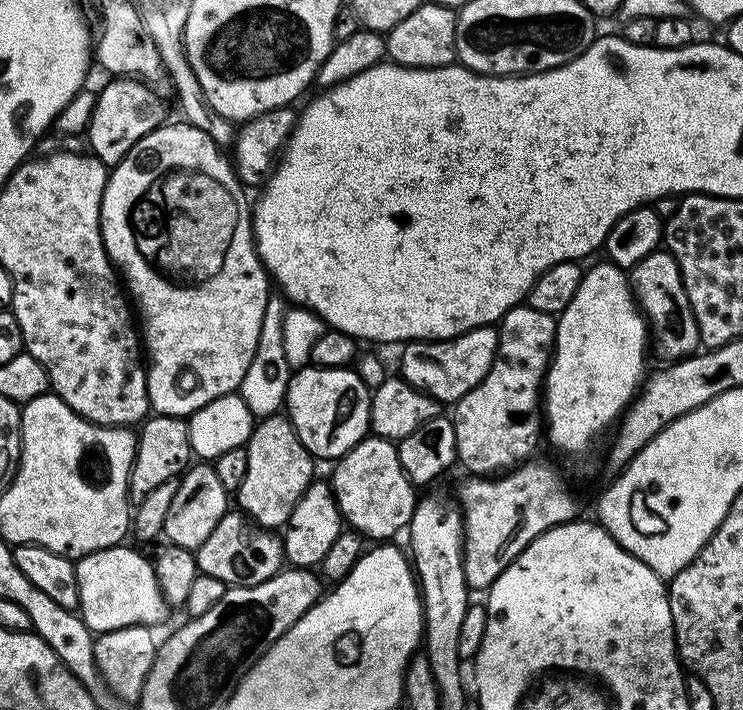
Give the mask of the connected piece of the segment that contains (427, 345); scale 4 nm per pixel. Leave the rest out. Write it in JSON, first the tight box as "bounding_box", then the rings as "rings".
{"bounding_box":[398,327,500,406],"rings":[[[495,327],[472,328],[461,336],[449,340],[430,340],[427,342],[408,342],[403,345],[398,375],[410,386],[440,401],[441,405],[452,406],[461,400],[490,370],[496,357],[500,333]]]}

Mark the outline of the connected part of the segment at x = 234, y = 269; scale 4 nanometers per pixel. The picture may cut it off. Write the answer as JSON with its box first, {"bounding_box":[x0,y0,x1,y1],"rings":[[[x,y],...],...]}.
{"bounding_box":[100,122,270,418],"rings":[[[165,122],[153,132],[142,137],[122,158],[120,164],[111,169],[108,185],[103,191],[100,229],[104,235],[104,249],[108,251],[113,265],[122,273],[127,291],[134,304],[134,299],[136,299],[136,304],[140,307],[138,320],[142,325],[142,344],[146,349],[148,403],[153,413],[162,416],[187,418],[202,406],[206,406],[206,402],[214,402],[214,398],[235,393],[246,374],[246,366],[250,366],[250,358],[254,358],[254,350],[258,346],[258,334],[262,330],[262,318],[266,314],[270,295],[270,289],[268,289],[268,284],[270,288],[270,277],[264,271],[264,264],[256,253],[256,238],[252,234],[250,200],[248,204],[248,196],[244,193],[245,185],[236,175],[236,169],[230,163],[229,157],[227,160],[223,154],[225,153],[222,148],[216,145],[202,130],[185,122],[178,122],[178,124]]]}

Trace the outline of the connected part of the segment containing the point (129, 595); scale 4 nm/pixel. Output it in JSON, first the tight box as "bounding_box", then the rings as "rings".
{"bounding_box":[75,546,166,634],"rings":[[[117,546],[101,552],[91,552],[75,561],[80,595],[78,615],[94,634],[135,624],[156,626],[166,611],[153,561],[128,547]]]}

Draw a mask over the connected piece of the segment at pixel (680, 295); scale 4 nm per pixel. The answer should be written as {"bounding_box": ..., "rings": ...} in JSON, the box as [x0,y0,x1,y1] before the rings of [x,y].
{"bounding_box":[630,250,701,362],"rings":[[[667,250],[651,252],[638,262],[630,272],[630,287],[635,295],[644,319],[650,325],[650,340],[669,361],[675,362],[693,355],[701,347],[698,322],[694,310],[686,298],[686,286],[682,282],[680,267]]]}

